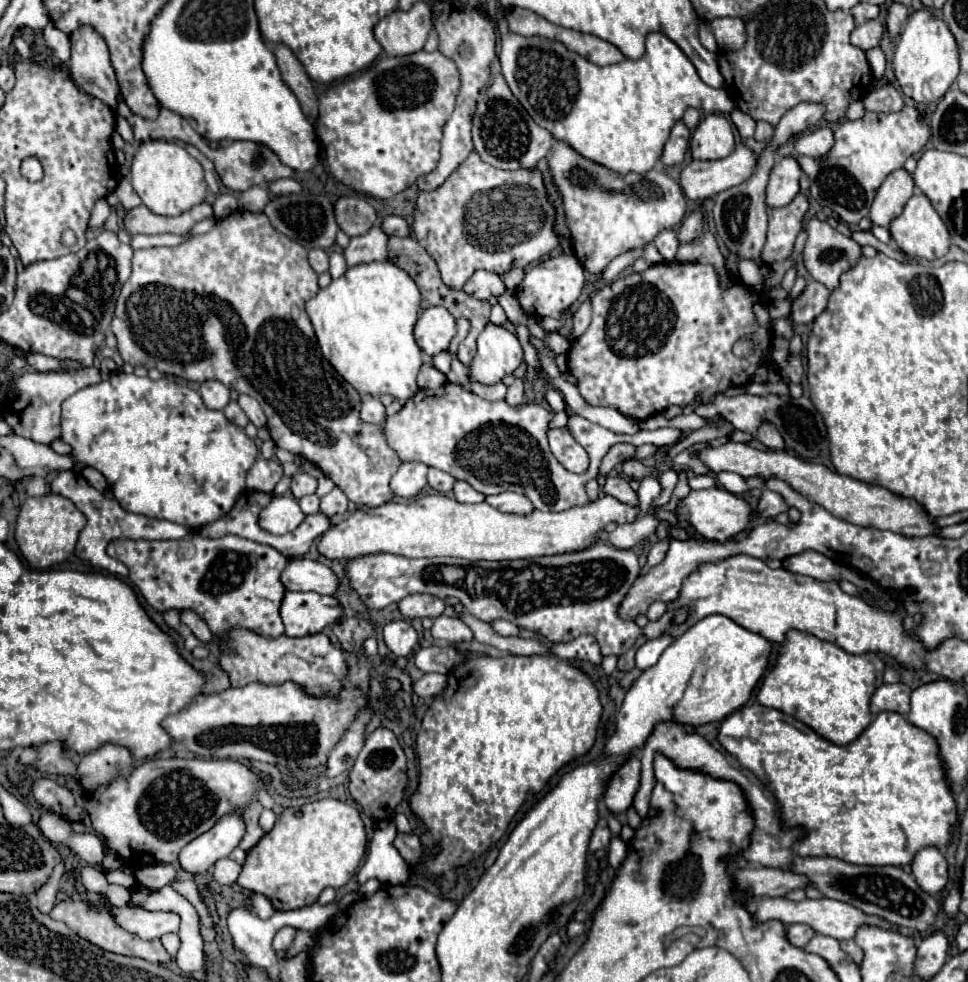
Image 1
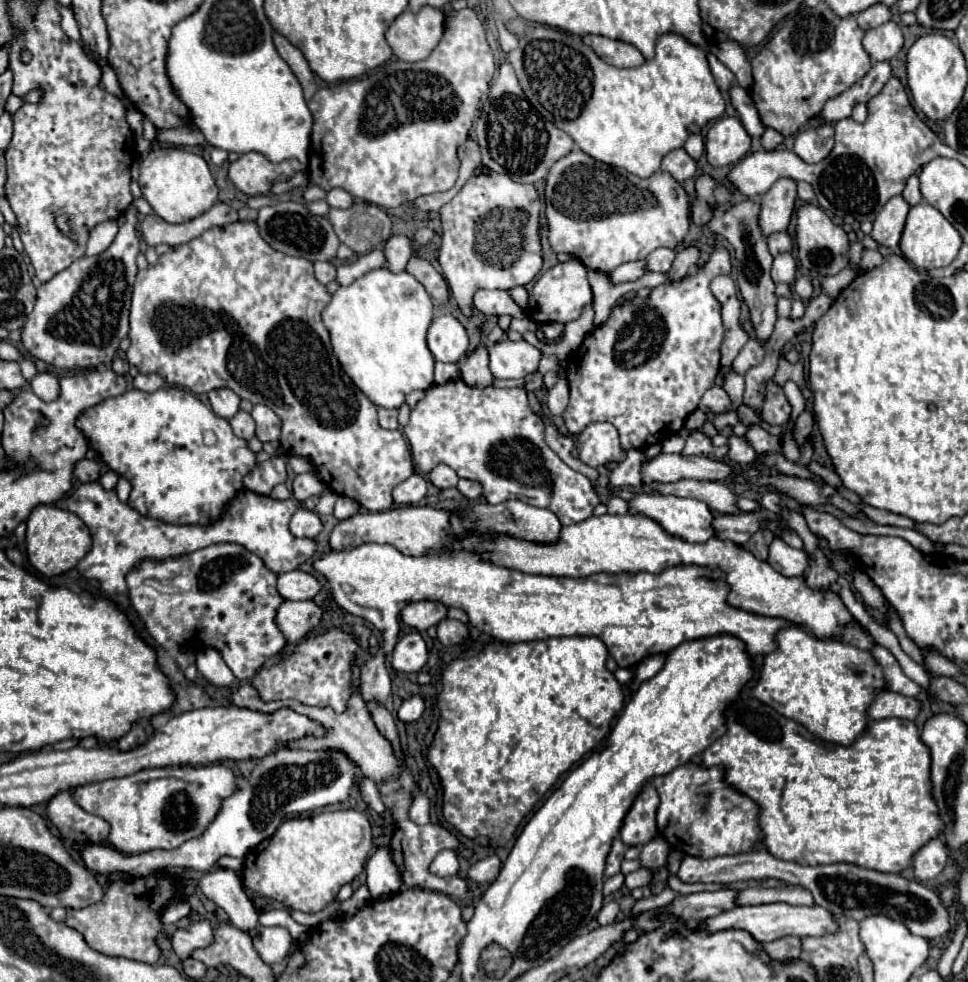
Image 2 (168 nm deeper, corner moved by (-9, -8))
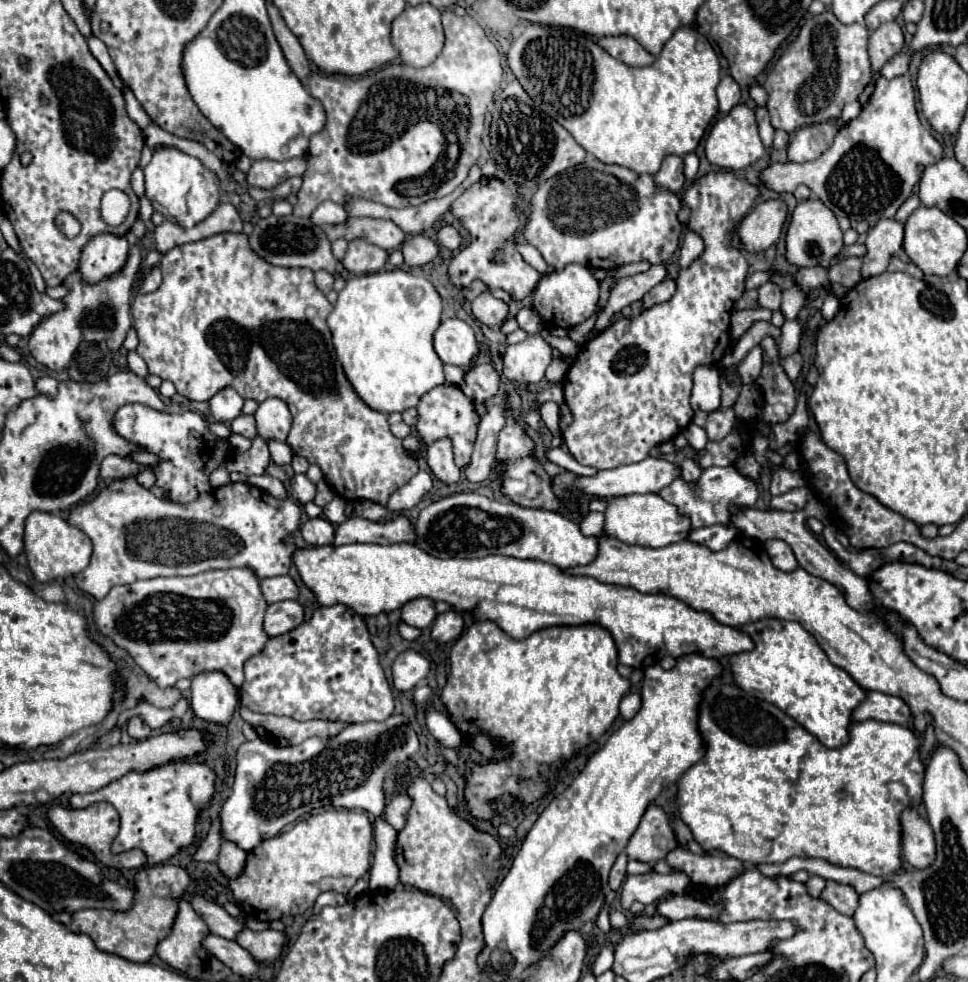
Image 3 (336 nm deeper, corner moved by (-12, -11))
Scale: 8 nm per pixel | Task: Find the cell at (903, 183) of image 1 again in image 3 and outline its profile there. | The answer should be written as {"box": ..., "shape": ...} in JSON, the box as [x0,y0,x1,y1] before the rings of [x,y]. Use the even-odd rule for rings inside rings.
{"box":[862,218,904,278],"shape":[[[882,218],[876,222],[876,226],[868,232],[866,238],[866,256],[862,266],[862,278],[870,278],[876,274],[882,274],[888,266],[888,260],[892,254],[902,250],[902,238],[904,238],[904,224],[896,218]]]}

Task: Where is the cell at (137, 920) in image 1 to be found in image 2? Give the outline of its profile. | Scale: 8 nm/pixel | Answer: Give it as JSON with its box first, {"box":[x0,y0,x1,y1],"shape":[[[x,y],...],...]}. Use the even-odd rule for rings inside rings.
{"box":[171,921,213,959],"shape":[[[199,921],[195,925],[187,925],[183,929],[177,929],[171,935],[171,945],[179,959],[187,959],[195,949],[207,947],[213,943],[213,929],[209,921]]]}

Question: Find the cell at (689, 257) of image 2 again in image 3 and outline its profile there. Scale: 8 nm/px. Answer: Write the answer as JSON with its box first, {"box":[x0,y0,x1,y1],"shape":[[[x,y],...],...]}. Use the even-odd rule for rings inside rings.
{"box":[642,280,676,308],"shape":[[[664,280],[658,286],[654,286],[642,300],[644,300],[644,308],[666,302],[668,298],[672,298],[672,294],[676,292],[676,280]]]}

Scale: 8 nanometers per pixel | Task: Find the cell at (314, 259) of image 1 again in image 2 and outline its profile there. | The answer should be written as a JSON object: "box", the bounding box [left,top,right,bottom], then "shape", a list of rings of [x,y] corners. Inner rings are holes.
{"box":[315,261,335,285],"shape":[[[317,261],[315,263],[315,277],[323,285],[331,283],[335,279],[335,265],[329,263],[329,261]]]}

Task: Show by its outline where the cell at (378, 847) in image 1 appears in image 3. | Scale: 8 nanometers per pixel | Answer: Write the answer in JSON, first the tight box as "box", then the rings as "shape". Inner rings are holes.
{"box":[218,842,246,880],"shape":[[[222,842],[220,848],[220,858],[218,858],[218,868],[222,872],[222,876],[226,876],[228,880],[234,880],[242,874],[244,862],[246,862],[246,852],[240,850],[234,842]]]}

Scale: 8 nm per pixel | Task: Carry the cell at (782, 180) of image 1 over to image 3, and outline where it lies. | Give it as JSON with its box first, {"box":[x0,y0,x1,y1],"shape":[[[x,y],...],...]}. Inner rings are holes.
{"box":[740,200,788,252],"shape":[[[766,200],[758,204],[740,224],[740,240],[746,250],[762,252],[778,242],[788,216],[784,200]]]}

